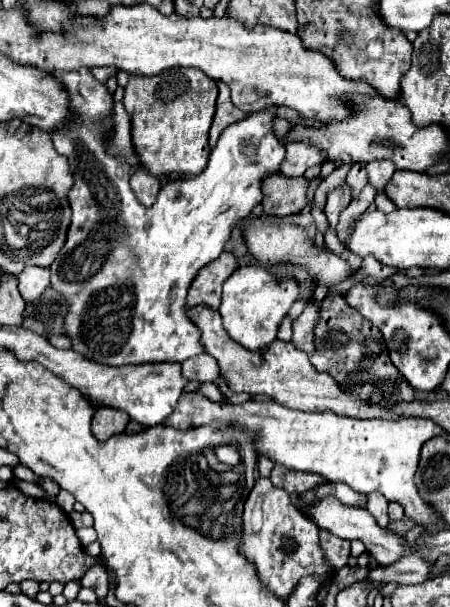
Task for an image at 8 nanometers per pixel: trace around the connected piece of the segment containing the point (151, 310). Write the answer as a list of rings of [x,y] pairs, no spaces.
[[[91,69],[53,71],[51,75],[67,91],[71,111],[67,123],[51,131],[55,149],[71,163],[75,185],[67,195],[73,211],[67,239],[57,259],[49,267],[51,287],[67,301],[63,329],[71,339],[71,349],[89,361],[111,367],[161,361],[183,363],[185,359],[203,351],[201,331],[189,321],[185,313],[191,281],[199,269],[221,255],[233,229],[243,219],[247,219],[257,203],[261,203],[263,179],[277,173],[285,161],[285,145],[273,133],[277,107],[269,105],[225,127],[217,139],[217,145],[211,149],[207,167],[197,177],[163,185],[157,201],[151,207],[143,207],[129,185],[131,167],[127,165],[127,157],[107,153],[107,145],[111,143],[113,133],[113,95],[93,77]]]

